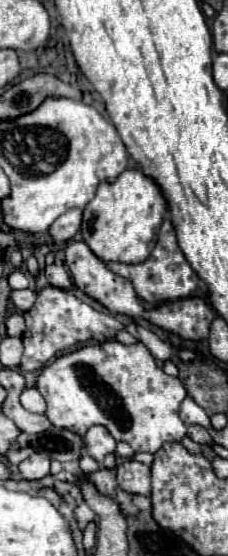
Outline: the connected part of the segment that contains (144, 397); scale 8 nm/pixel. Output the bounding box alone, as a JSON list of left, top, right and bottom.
[36,340,186,454]

